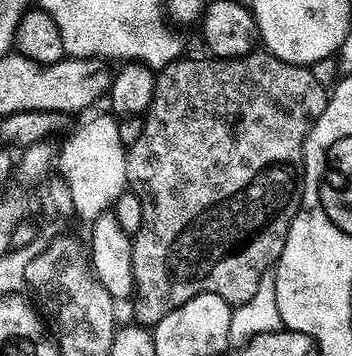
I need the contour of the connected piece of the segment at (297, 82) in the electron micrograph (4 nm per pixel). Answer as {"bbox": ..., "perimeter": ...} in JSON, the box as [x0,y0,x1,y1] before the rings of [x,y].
{"bbox":[126,50,330,326],"perimeter":[[[254,50],[244,56],[233,56],[229,60],[220,58],[204,58],[205,60],[186,60],[180,58],[165,65],[156,73],[157,81],[151,98],[151,106],[143,114],[144,124],[142,133],[135,143],[127,148],[126,178],[128,187],[143,202],[143,222],[132,237],[133,249],[131,250],[131,266],[133,267],[133,287],[135,295],[132,297],[132,319],[142,326],[152,326],[160,322],[171,310],[183,306],[191,298],[206,292],[219,294],[231,306],[247,302],[255,290],[259,290],[259,282],[266,274],[253,274],[257,262],[233,262],[229,258],[231,252],[243,248],[249,234],[263,234],[275,218],[269,216],[296,216],[301,199],[303,177],[305,175],[305,143],[309,139],[309,132],[313,124],[323,114],[327,106],[330,93],[321,85],[321,80],[316,76],[312,67],[304,64],[288,64],[268,50]]]}

